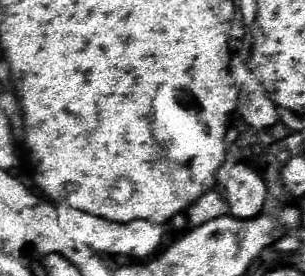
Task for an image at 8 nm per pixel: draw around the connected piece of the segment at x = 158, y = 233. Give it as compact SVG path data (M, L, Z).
M59 207L59 221L61 221L61 227L71 235L73 241L87 243L89 247L93 247L97 251L115 253L115 255L131 255L137 259L151 255L163 237L163 225L153 223L149 219L133 219L129 223L113 223L109 219L103 219L103 217L97 217L97 215L79 211L79 209Z

